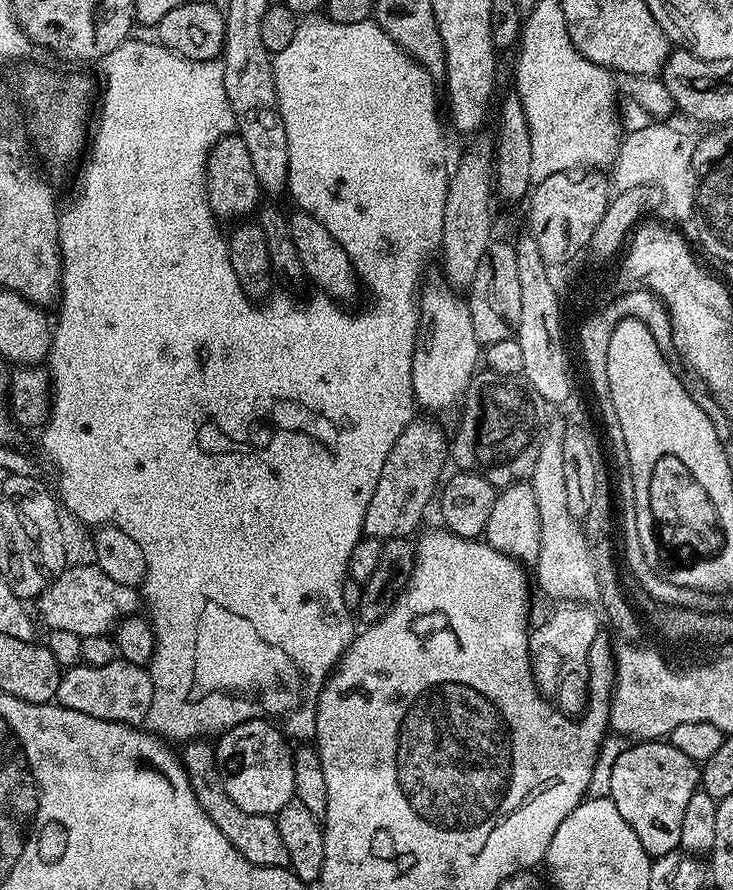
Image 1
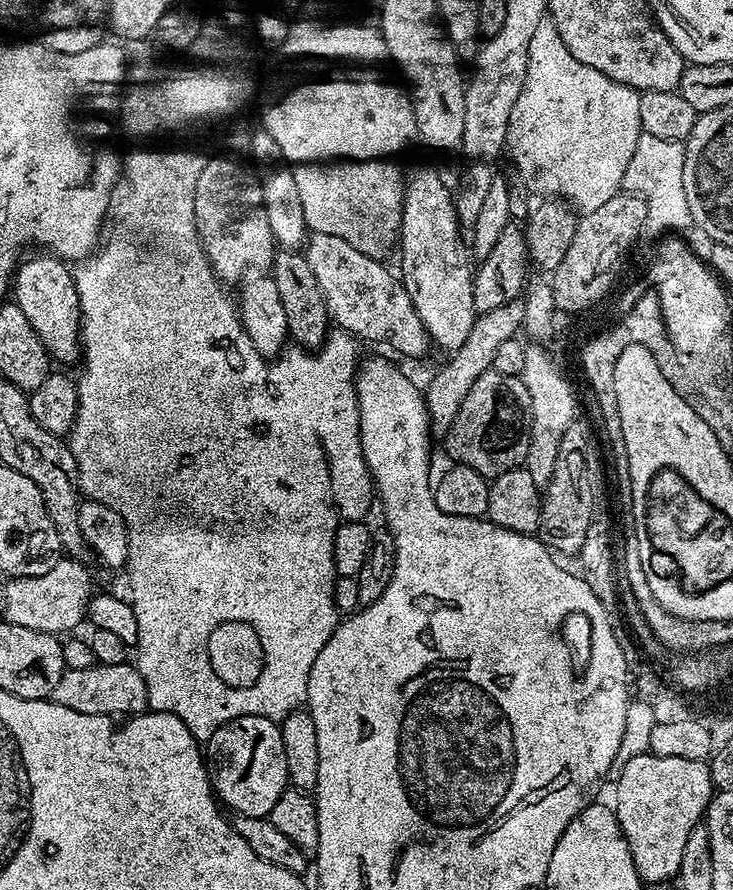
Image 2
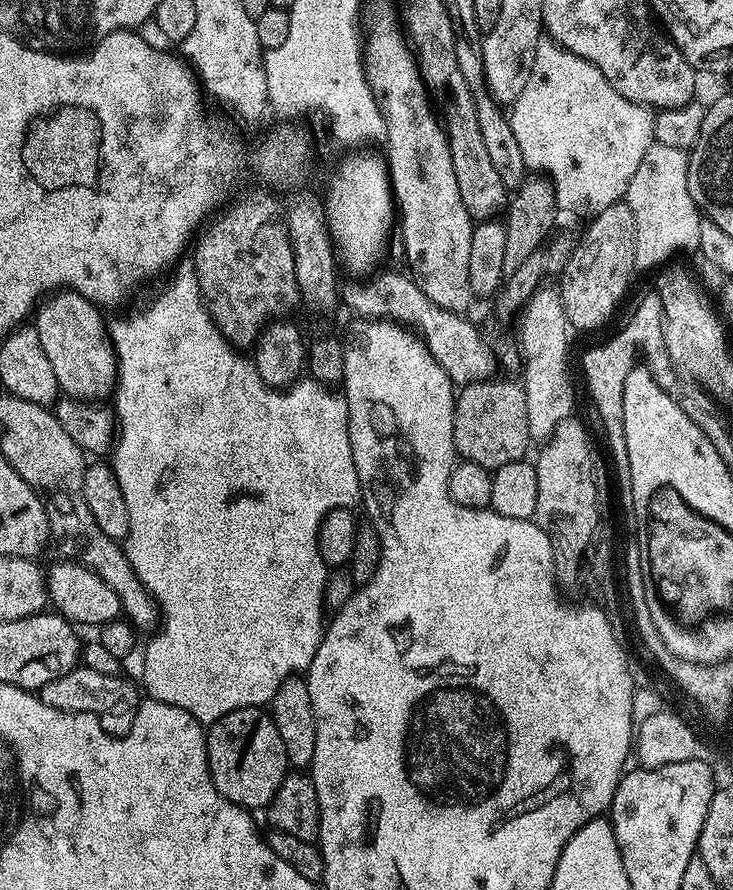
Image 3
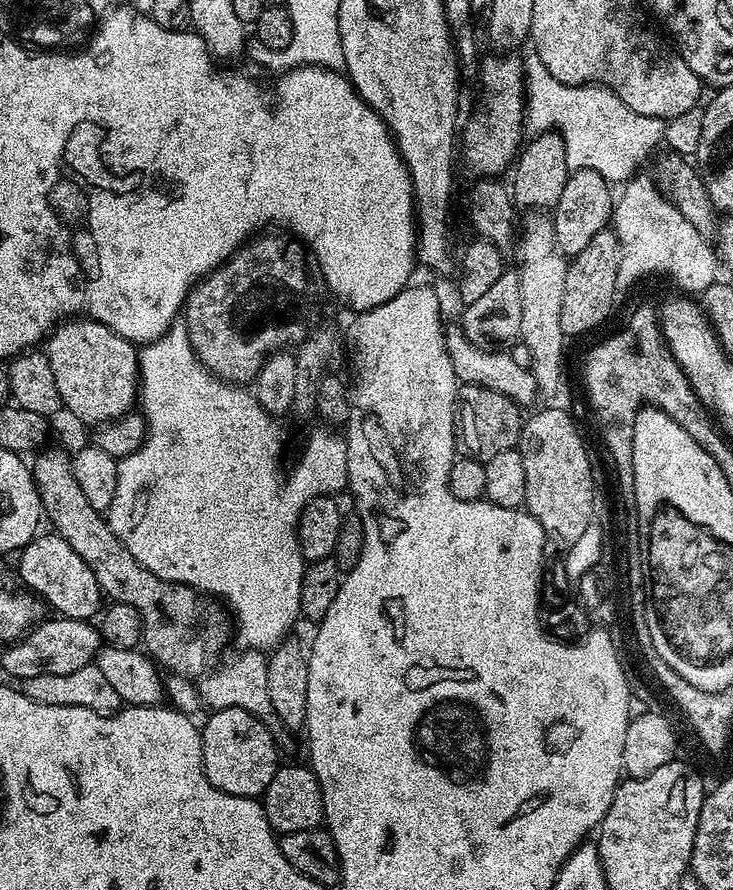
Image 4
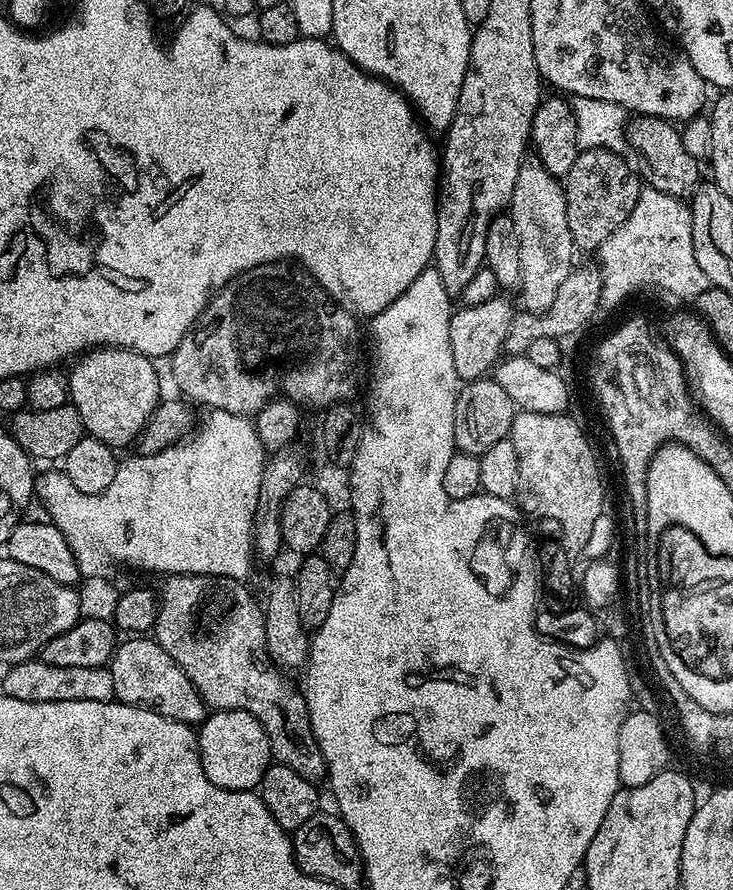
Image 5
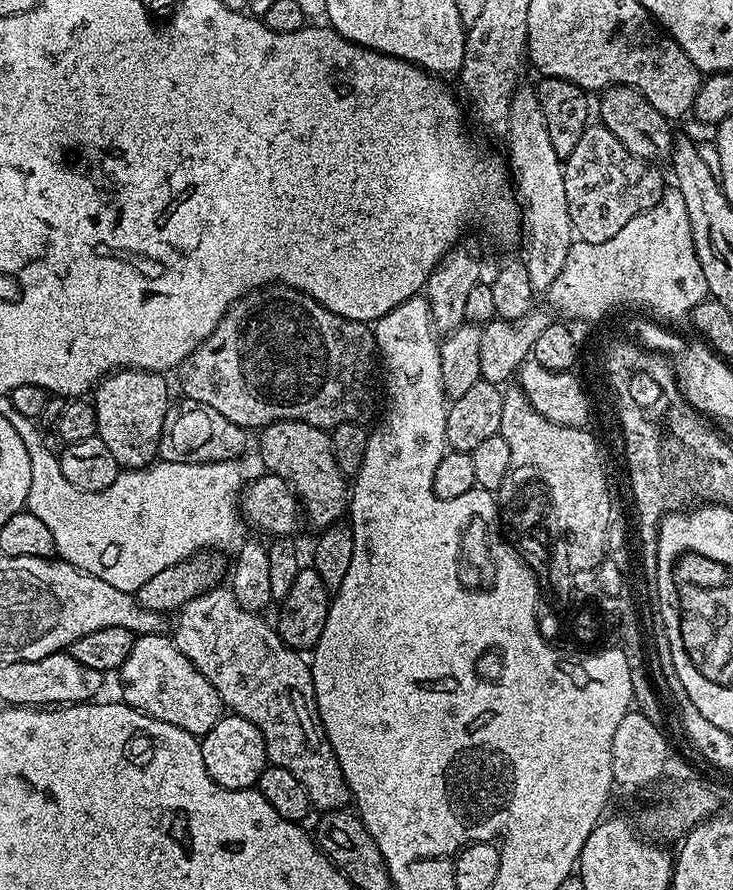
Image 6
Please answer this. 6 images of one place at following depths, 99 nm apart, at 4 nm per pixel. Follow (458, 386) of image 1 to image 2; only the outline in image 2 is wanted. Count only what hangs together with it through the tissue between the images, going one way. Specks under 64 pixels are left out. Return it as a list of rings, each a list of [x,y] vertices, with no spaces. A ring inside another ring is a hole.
[[[416,168],[412,173],[407,173],[404,185],[404,210],[403,220],[400,223],[400,239],[398,253],[400,252],[399,275],[404,281],[404,288],[410,294],[410,302],[418,310],[418,318],[426,326],[431,343],[440,348],[445,348],[445,353],[451,354],[466,342],[470,330],[477,318],[474,306],[474,257],[470,251],[467,239],[460,237],[462,225],[456,217],[456,201],[453,189],[448,189],[448,184],[432,168]]]

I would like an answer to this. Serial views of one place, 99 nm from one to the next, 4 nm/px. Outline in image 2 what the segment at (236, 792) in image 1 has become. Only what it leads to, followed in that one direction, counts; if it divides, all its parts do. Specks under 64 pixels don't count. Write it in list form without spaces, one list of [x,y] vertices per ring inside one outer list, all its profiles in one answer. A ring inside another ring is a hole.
[[[243,716],[218,726],[218,730],[214,730],[214,734],[206,742],[206,756],[210,761],[212,786],[217,797],[225,805],[228,803],[233,808],[233,813],[241,816],[271,817],[274,802],[278,802],[278,798],[282,798],[282,794],[290,786],[280,725],[270,718]]]

